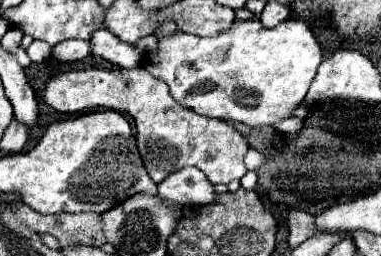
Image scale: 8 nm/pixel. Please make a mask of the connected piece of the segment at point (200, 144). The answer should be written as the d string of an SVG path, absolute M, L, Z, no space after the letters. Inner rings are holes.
M135 66L129 70L111 68L99 72L97 68L91 68L59 74L45 84L43 100L57 112L67 114L83 112L87 108L119 108L121 112L129 114L137 122L137 148L155 184L159 184L165 176L185 166L199 166L213 184L229 184L231 180L239 180L247 172L243 164L243 156L249 150L247 140L229 122L209 118L193 112L191 108L181 106L169 94L169 86L163 80L151 76L143 66ZM81 74L105 74L105 76L111 74L119 76L119 82L115 82L115 78L81 80ZM65 76L69 76L67 82Z

